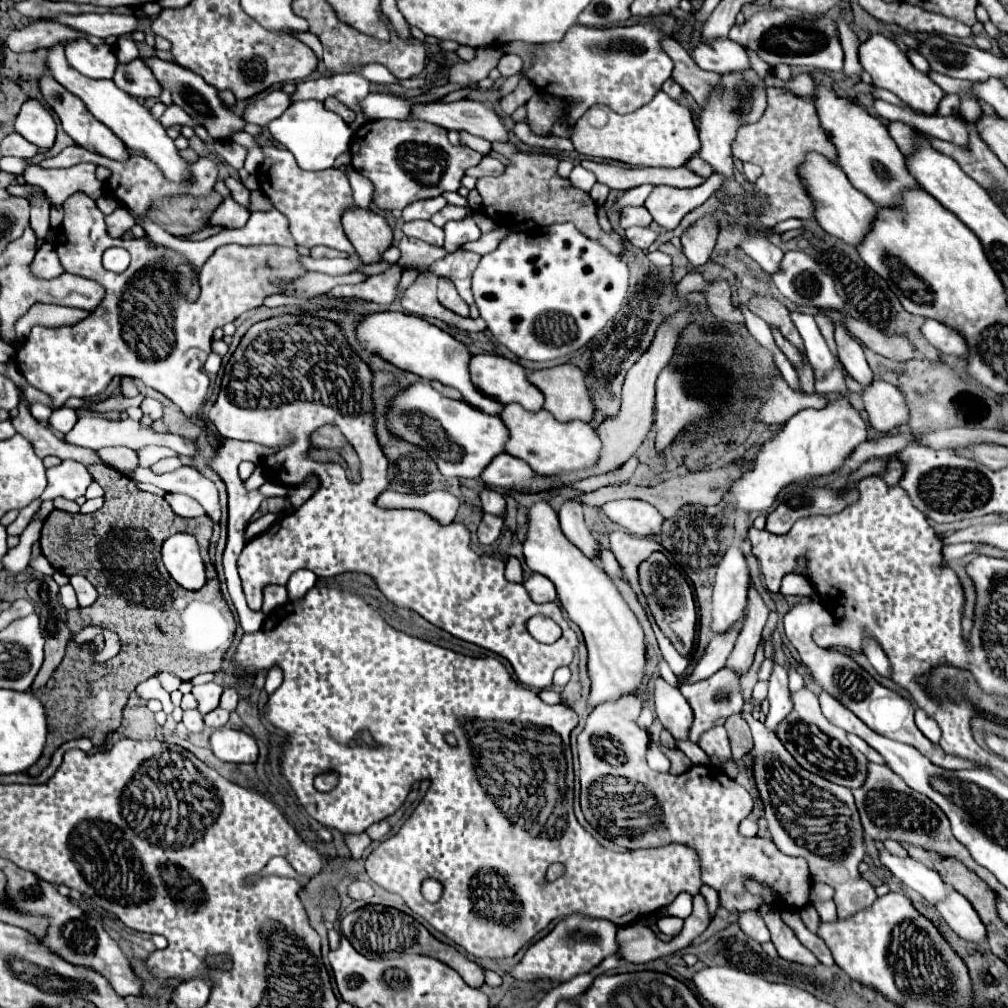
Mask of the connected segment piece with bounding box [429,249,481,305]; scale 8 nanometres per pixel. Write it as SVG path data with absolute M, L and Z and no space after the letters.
M459 249L459 251L455 251L455 253L451 253L451 255L435 261L435 263L429 267L429 271L435 273L435 275L449 277L449 279L455 283L459 295L465 299L465 303L467 303L467 305L475 305L473 293L471 293L471 275L473 275L473 271L477 269L479 259L481 259L481 255Z

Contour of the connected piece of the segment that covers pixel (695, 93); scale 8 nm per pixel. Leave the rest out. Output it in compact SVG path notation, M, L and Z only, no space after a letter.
M663 37L661 47L675 63L671 79L677 81L683 87L683 91L687 91L697 101L699 107L705 107L707 99L711 97L711 91L719 87L721 75L699 69L691 55L673 37Z

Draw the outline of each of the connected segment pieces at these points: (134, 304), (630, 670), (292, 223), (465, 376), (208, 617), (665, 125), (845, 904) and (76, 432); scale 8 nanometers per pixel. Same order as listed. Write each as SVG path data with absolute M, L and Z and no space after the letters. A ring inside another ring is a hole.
M74 193L63 207L65 219L55 241L59 261L67 273L103 285L105 297L101 305L75 325L33 327L23 349L17 351L15 365L19 371L33 387L47 393L55 407L63 405L69 397L103 395L115 375L127 375L163 393L185 417L199 415L209 391L203 363L211 353L213 331L235 321L241 313L259 307L263 297L281 293L281 281L291 281L305 273L295 249L279 245L223 245L213 251L195 275L187 257L169 247L155 245L149 235L131 241L109 237L101 211L85 193ZM113 245L131 253L131 265L119 275L101 265L103 251ZM195 277L201 293L197 301L189 301L187 291Z
M539 501L535 503L529 511L529 527L527 527L527 539L523 543L523 553L525 553L525 563L533 573L541 573L547 579L551 579L551 583L557 589L557 597L561 601L561 605L565 607L569 619L573 623L577 623L577 627L581 629L583 637L585 637L585 645L587 645L587 673L589 673L589 681L591 681L591 693L587 699L587 705L593 709L599 703L605 701L617 701L625 695L637 695L643 705L647 705L647 685L643 685L645 675L647 675L647 659L645 659L645 635L643 635L643 627L637 621L635 613L629 609L629 605L623 601L621 593L617 591L615 583L611 581L611 577L599 567L595 565L587 555L583 555L561 531L559 527L559 519L557 513L545 503Z
M263 147L263 151L265 151L265 161L257 169L261 191L269 195L275 209L279 209L289 219L289 229L295 243L303 247L327 245L347 253L349 257L355 257L355 249L341 225L341 217L343 217L341 213L357 207L351 195L347 173L341 169L305 171L297 165L293 153L287 149Z
M397 311L371 313L361 319L361 323L357 327L357 337L367 347L367 351L379 353L389 363L393 363L405 371L411 371L427 381L435 379L435 381L441 381L443 385L455 387L461 391L463 399L469 405L481 409L483 413L489 413L489 415L501 415L505 405L499 403L497 399L481 393L471 381L469 361L473 355L471 355L469 347L465 343L457 341L455 337L451 337L449 333L441 331L439 327L431 325L423 317L405 315L405 313L397 313Z
M93 465L93 467L89 467L89 471L91 471L93 479L105 489L103 507L89 515L83 515L83 513L69 515L59 509L51 511L43 523L41 547L43 547L43 555L49 559L49 563L59 573L63 573L63 575L81 573L99 591L99 601L95 601L91 607L75 609L75 611L67 613L69 631L75 635L87 625L107 627L109 631L119 635L121 651L107 663L91 665L93 671L87 671L87 665L85 667L75 667L75 663L71 665L71 647L67 647L67 653L65 653L59 669L55 669L55 673L51 675L47 685L43 689L33 691L33 695L45 707L49 733L47 733L47 743L45 743L41 757L27 771L29 775L39 775L41 769L49 765L53 751L69 739L89 737L95 745L103 745L107 739L107 733L117 731L117 727L121 725L121 711L129 699L129 693L139 683L149 679L151 675L169 671L169 673L175 673L179 679L189 681L199 673L221 671L223 655L231 647L233 637L235 637L235 619L231 615L227 601L223 599L217 571L209 559L209 543L211 543L211 533L213 533L211 519L207 515L197 517L197 519L185 519L185 517L175 515L163 497L139 491L137 485L129 477L125 477L123 473L119 473L115 469L109 469L105 465ZM175 533L195 535L199 541L199 547L201 547L201 555L207 557L207 583L199 591L189 591L189 589L183 589L181 585L177 585L177 581L171 579L169 571L163 565L161 545L163 545L165 537L171 537ZM91 699L101 699L101 709Z
M657 91L651 103L627 115L619 115L605 105L597 105L595 109L601 109L601 127L591 125L587 111L575 123L571 133L575 149L583 155L615 159L633 167L681 167L699 151L699 137L691 119L691 111L673 101L663 91Z
M747 715L747 721L753 733L753 749L749 751L753 759L751 769L765 807L771 841L783 853L803 857L809 863L813 881L825 881L835 889L837 897L833 901L837 905L839 919L849 919L865 907L871 907L877 893L875 887L859 873L859 863L865 857L865 835L851 789L833 785L823 777L805 771L783 747L775 731L769 731L765 723L751 715Z
M95 415L79 417L75 427L69 433L65 433L65 441L71 443L71 445L89 447L89 449L101 449L101 447L107 447L107 445L125 445L129 449L139 449L143 445L171 445L181 455L187 455L187 457L195 455L195 447L189 439L183 439L183 437L173 435L173 433L157 433L149 427L141 427L137 421L131 421L131 419L109 421L109 419L101 419L101 417L95 417Z

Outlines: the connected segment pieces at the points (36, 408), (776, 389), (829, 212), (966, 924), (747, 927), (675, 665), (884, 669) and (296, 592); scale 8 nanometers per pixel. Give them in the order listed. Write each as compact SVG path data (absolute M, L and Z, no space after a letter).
M35 403L35 405L31 407L31 415L33 415L37 421L45 423L45 425L49 423L51 413L53 413L53 409L51 409L51 407L47 407L47 405L41 405L41 403Z
M775 377L771 393L759 409L759 421L773 425L773 423L779 423L779 419L781 419L781 423L785 423L787 419L791 419L791 415L795 415L797 411L801 411L805 407L821 409L825 405L827 405L825 397L821 397L817 393L813 393L813 395L795 393L789 389L789 385L781 377Z
M807 155L805 165L801 167L801 179L815 201L815 219L817 223L833 237L839 237L841 241L849 243L851 247L859 247L865 235L871 231L873 221L877 217L879 207L867 199L859 189L855 189L847 175L841 171L841 167L829 163L823 159L823 155Z
M953 891L947 901L937 903L935 907L943 915L943 919L951 925L951 929L957 935L961 935L963 939L973 941L973 943L981 943L987 937L985 925L981 923L979 915L971 907L971 903L963 895L959 895L957 891Z
M751 909L751 911L741 911L739 919L737 919L739 927L743 933L747 933L751 939L755 939L757 943L767 943L769 941L769 931L759 915L759 911Z
M653 623L653 631L655 631L655 637L657 637L657 641L659 641L659 647L661 647L663 659L667 661L667 665L671 667L671 671L673 671L677 677L681 677L681 675L687 671L689 659L681 657L681 655L675 651L675 647L671 645L671 641L661 633L661 629L659 629L655 623Z
M867 639L867 641L863 641L863 643L865 643L865 645L863 645L865 655L867 655L867 659L871 661L871 665L877 669L877 673L889 677L891 667L889 667L889 661L887 661L883 649L877 647L877 641L875 641L875 639Z
M301 569L301 571L295 571L287 583L287 593L289 593L289 599L291 601L301 601L309 589L313 589L317 577L313 571L309 569Z

